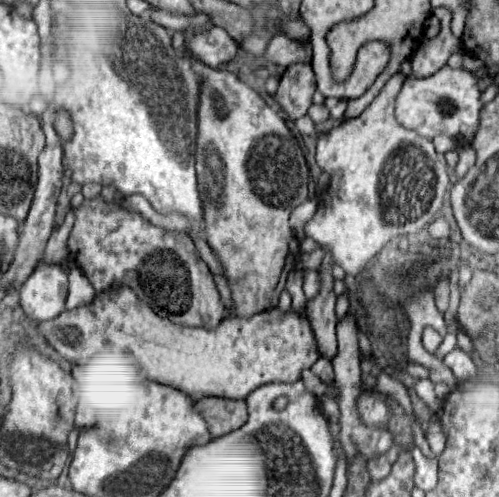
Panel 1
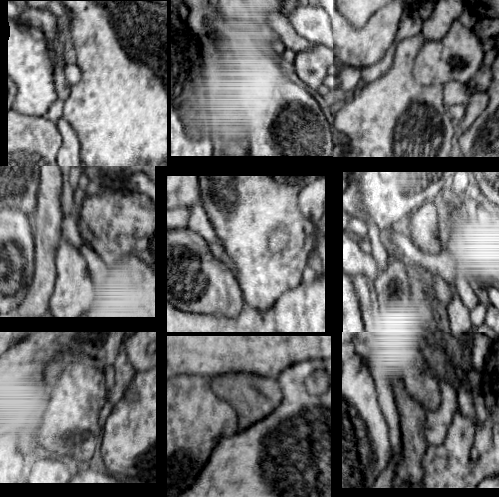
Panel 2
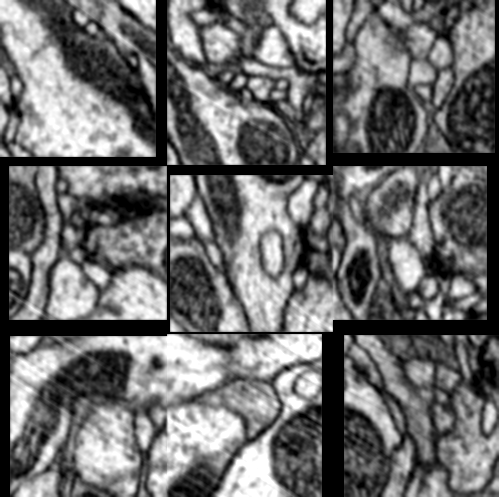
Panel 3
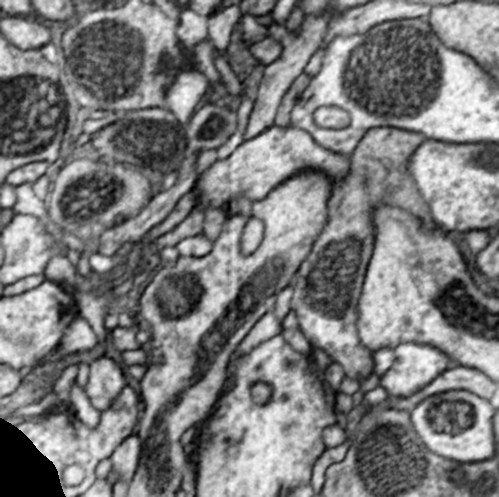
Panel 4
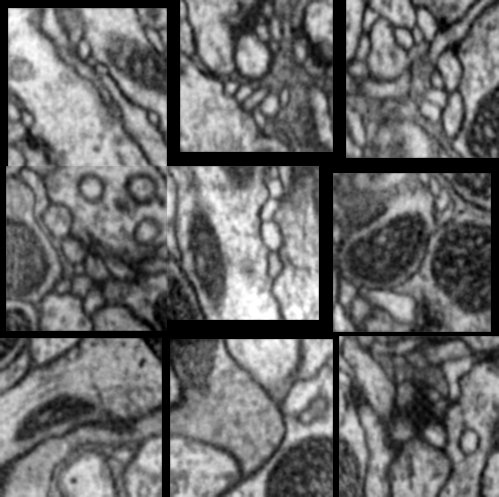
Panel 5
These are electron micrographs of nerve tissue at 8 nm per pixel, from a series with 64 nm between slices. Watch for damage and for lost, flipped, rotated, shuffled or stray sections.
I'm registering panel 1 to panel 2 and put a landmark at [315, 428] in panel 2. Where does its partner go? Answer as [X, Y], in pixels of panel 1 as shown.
[271, 446]

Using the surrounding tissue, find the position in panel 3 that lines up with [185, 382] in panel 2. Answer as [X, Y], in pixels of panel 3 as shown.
[196, 400]

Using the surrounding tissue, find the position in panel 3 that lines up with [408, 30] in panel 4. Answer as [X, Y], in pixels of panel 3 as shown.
[362, 493]

